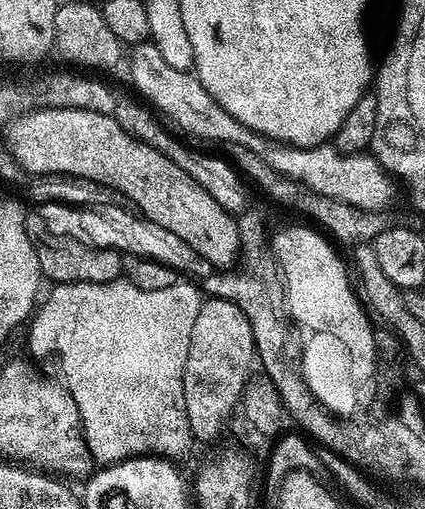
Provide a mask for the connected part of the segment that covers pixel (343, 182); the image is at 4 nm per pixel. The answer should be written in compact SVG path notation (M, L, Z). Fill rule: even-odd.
M151 41L131 47L130 53L132 53L132 82L141 95L136 94L152 110L163 115L177 131L185 130L190 137L205 138L208 142L242 144L252 152L258 152L258 156L262 156L278 172L304 182L306 188L322 196L342 200L359 210L384 212L395 200L397 183L393 175L389 174L384 165L371 153L343 154L335 144L309 147L277 144L271 138L257 134L249 126L243 126L237 118L230 116L230 112L226 112L226 108L222 108L222 104L218 104L218 100L214 100L214 96L210 96L206 88L202 88L195 73L170 68L170 64L162 60L162 52L158 52L158 48L153 46Z

